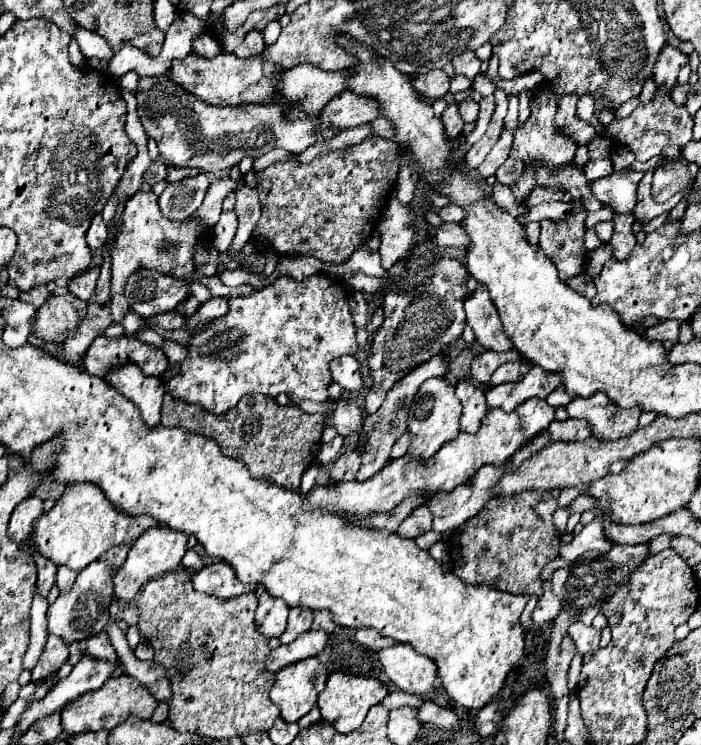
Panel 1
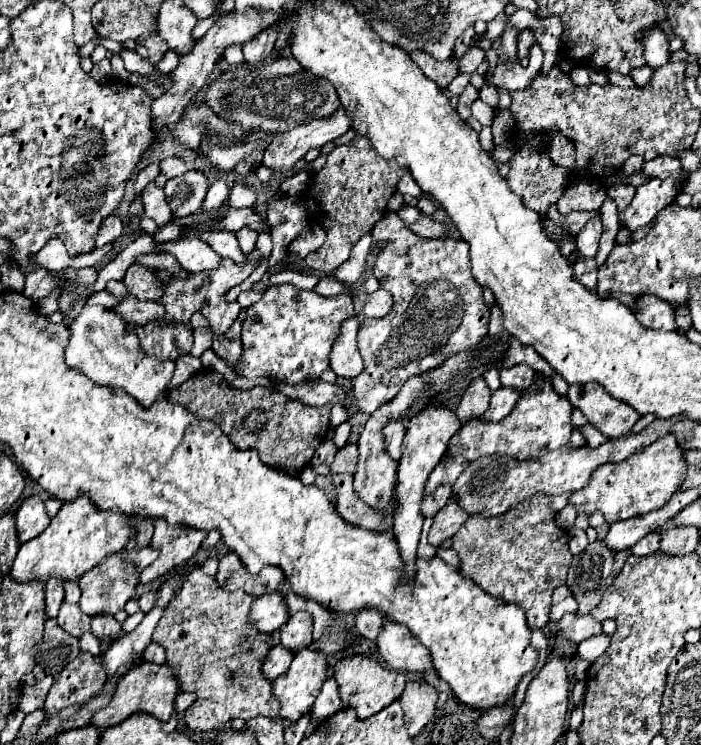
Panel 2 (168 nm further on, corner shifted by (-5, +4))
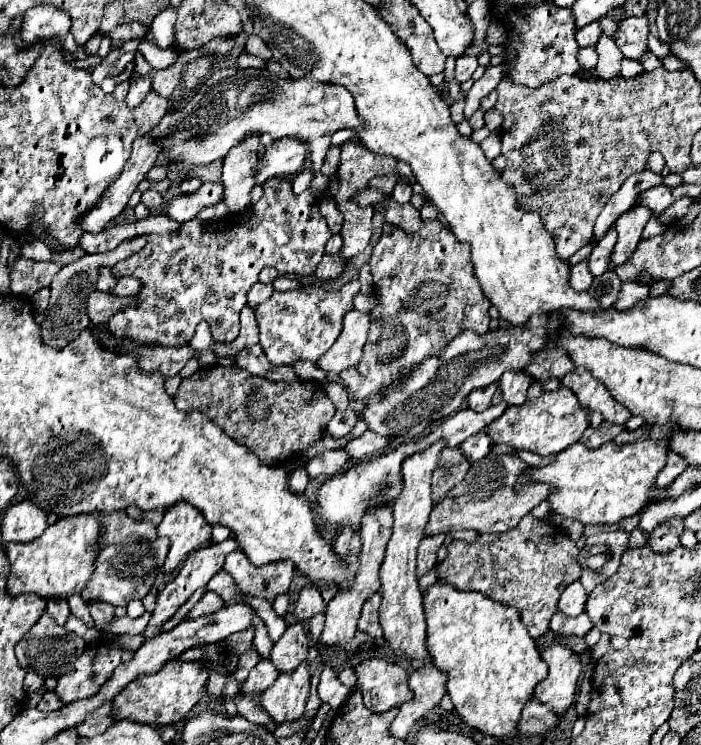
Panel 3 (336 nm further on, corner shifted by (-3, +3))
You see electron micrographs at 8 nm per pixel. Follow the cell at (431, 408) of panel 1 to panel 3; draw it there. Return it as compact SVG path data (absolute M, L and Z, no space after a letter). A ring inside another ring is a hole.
M444 442L432 444L428 450L414 454L402 462L404 474L404 490L392 506L394 512L394 528L392 538L386 546L386 558L380 568L380 624L384 630L386 640L390 642L392 650L404 658L424 658L426 656L426 620L422 610L422 594L418 590L416 580L416 550L420 540L424 538L424 526L428 522L432 510L432 472L440 460L440 452L446 448Z

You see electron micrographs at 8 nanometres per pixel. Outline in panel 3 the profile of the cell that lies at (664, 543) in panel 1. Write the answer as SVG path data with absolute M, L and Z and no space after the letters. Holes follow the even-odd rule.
M634 528L630 532L630 538L628 538L628 546L630 548L640 548L640 546L646 546L648 544L648 534L642 534L642 530Z

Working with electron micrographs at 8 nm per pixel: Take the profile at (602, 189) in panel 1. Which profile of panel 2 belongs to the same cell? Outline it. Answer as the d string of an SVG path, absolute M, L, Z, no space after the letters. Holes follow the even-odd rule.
M660 155L660 157L652 159L652 161L646 161L642 165L642 169L640 169L642 175L658 177L658 179L668 179L668 177L678 179L680 171L682 171L680 161L676 161L674 157L668 157L668 155Z

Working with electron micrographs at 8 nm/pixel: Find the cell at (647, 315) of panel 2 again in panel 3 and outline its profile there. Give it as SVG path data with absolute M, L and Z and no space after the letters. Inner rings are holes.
M624 282L620 292L618 292L618 300L614 306L618 306L618 310L628 310L632 308L638 300L648 298L648 286L642 286L638 282Z

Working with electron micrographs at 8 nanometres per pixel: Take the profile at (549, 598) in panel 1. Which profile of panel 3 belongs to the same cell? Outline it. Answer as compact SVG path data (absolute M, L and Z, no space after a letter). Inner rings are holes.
M572 582L562 592L560 602L558 602L558 610L564 612L564 614L568 614L568 616L578 616L578 614L584 612L586 600L588 600L588 594L586 594L584 586L580 582Z

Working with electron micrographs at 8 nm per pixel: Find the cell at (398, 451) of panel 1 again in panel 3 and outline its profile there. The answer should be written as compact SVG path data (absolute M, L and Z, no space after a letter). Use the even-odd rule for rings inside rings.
M366 430L362 436L350 440L346 444L346 454L350 454L352 460L364 460L370 456L378 456L382 454L390 444L390 438L386 436L378 436L370 430Z

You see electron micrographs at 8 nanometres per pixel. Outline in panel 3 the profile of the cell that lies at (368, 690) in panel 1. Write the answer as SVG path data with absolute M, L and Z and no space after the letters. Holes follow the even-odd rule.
M384 658L364 660L356 666L356 674L356 688L360 688L364 696L364 706L374 712L386 712L414 696L408 688L406 670Z

